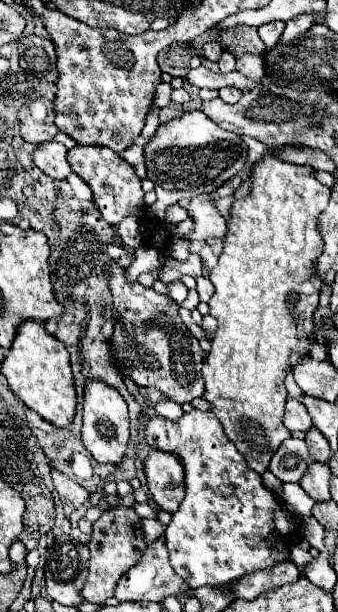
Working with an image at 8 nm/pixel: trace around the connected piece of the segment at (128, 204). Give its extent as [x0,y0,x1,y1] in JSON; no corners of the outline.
[69,146,171,250]

